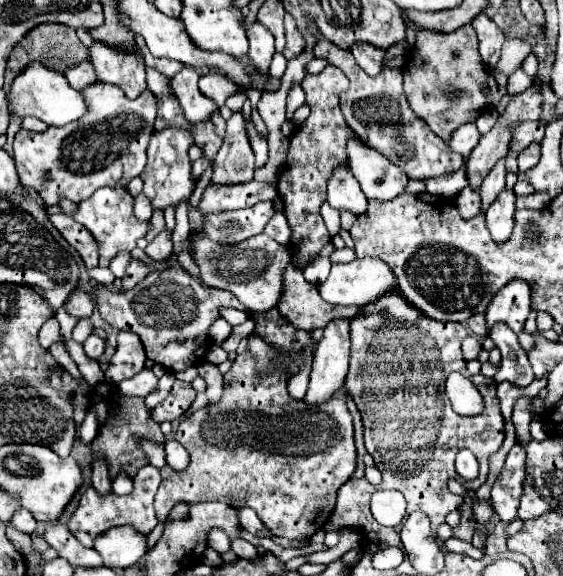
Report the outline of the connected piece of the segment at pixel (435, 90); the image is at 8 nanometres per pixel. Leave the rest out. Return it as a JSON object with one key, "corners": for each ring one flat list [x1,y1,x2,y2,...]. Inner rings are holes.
{"corners":[[465,25,453,33,419,31,417,43,403,67,405,95,415,115,425,119,431,131,449,141,453,131,469,121,475,121,487,107,487,95,481,91,481,83,487,73,481,65,477,51,477,33,471,25]]}

